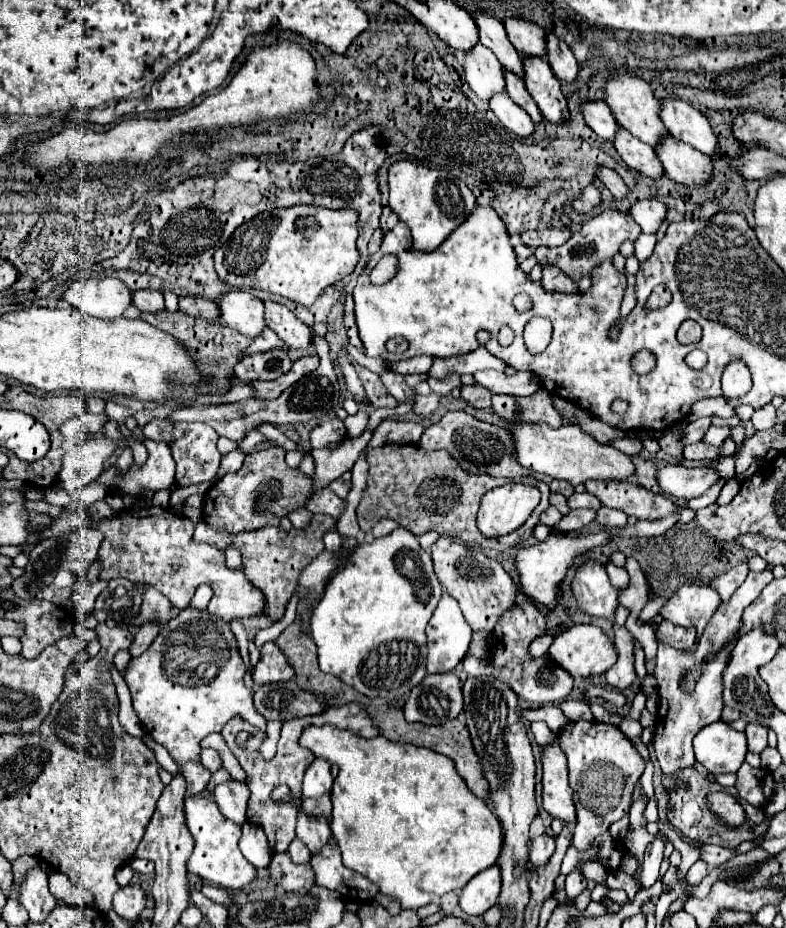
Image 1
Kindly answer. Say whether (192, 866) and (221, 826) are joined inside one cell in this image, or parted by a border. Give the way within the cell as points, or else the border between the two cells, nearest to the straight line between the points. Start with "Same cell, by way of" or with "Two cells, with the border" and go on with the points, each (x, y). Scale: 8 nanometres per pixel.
Same cell, by way of (196, 865), (226, 847)

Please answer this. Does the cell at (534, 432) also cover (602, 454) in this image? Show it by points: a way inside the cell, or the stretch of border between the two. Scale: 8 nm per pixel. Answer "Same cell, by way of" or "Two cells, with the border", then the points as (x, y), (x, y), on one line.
Same cell, by way of (538, 439)

